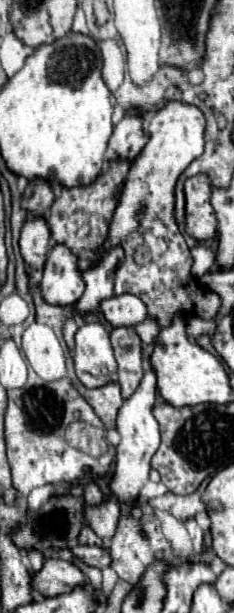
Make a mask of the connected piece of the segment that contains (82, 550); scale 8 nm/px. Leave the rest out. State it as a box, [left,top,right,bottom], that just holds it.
[74,546,110,568]

